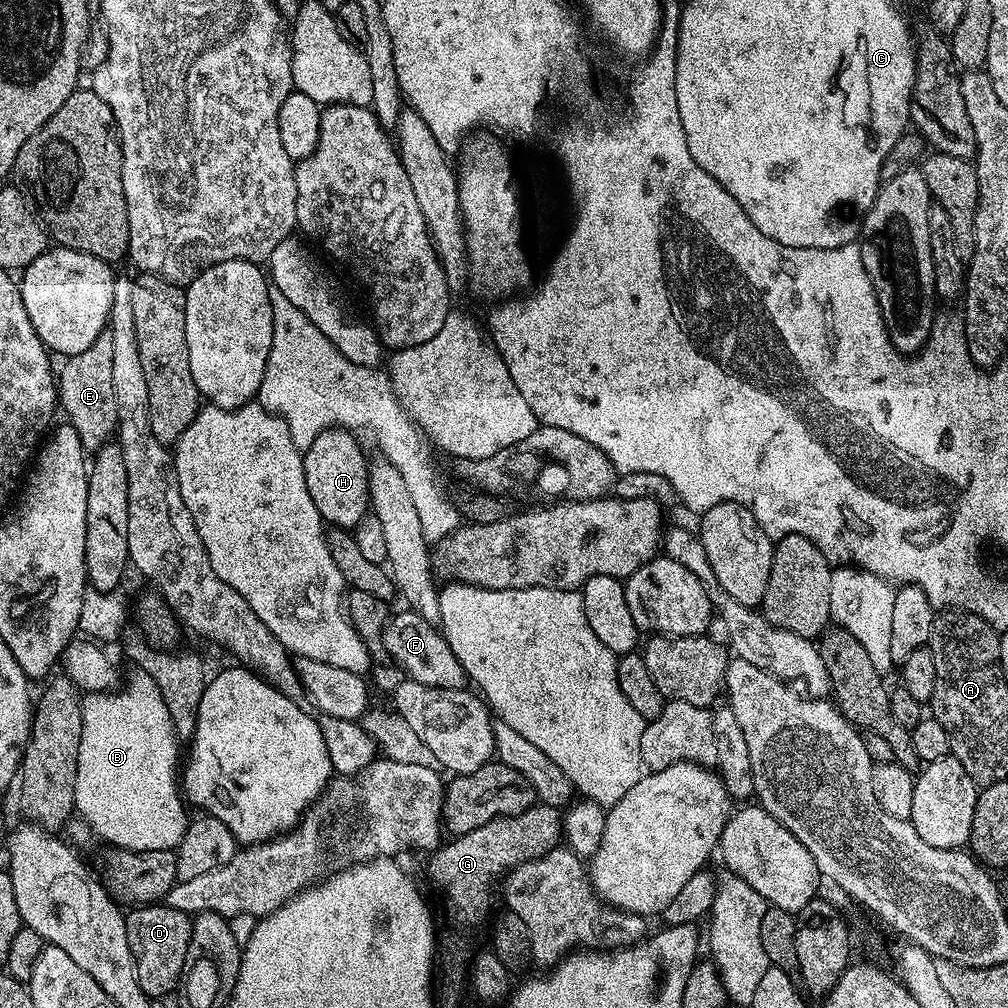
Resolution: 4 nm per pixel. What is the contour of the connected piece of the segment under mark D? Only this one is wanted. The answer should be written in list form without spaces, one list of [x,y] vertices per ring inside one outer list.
[[[167,902],[136,906],[125,915],[126,938],[134,954],[138,986],[149,998],[175,993],[180,983],[186,950],[190,946],[193,917],[182,910],[174,910]]]

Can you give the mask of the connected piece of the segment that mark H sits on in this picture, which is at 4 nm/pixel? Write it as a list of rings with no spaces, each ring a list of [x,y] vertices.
[[[327,428],[308,448],[303,449],[304,477],[310,499],[318,506],[325,525],[355,530],[358,522],[369,515],[368,469],[370,460],[360,449],[361,441],[346,428]]]

